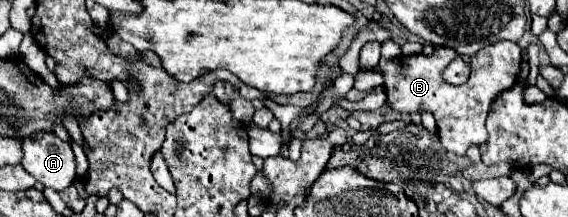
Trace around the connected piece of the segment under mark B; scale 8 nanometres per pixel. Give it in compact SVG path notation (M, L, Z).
M502 40L500 44L490 44L486 48L482 48L476 56L470 58L470 78L466 84L460 84L460 86L450 86L442 80L442 72L444 68L456 58L456 52L450 50L450 48L436 48L430 56L424 56L424 54L414 54L414 56L398 56L394 60L386 60L386 58L380 58L378 62L378 68L374 68L374 72L380 72L384 76L384 92L386 92L386 104L392 108L392 110L398 110L398 112L404 112L404 114L414 114L414 112L432 112L434 118L436 118L436 126L438 126L438 136L442 140L442 144L446 146L448 152L454 152L458 156L464 156L468 146L470 144L476 144L480 146L488 132L486 132L486 116L492 108L492 102L494 98L502 92L502 90L508 90L516 84L516 76L520 72L520 64L522 64L522 48L516 44L516 42L508 42L508 40Z

